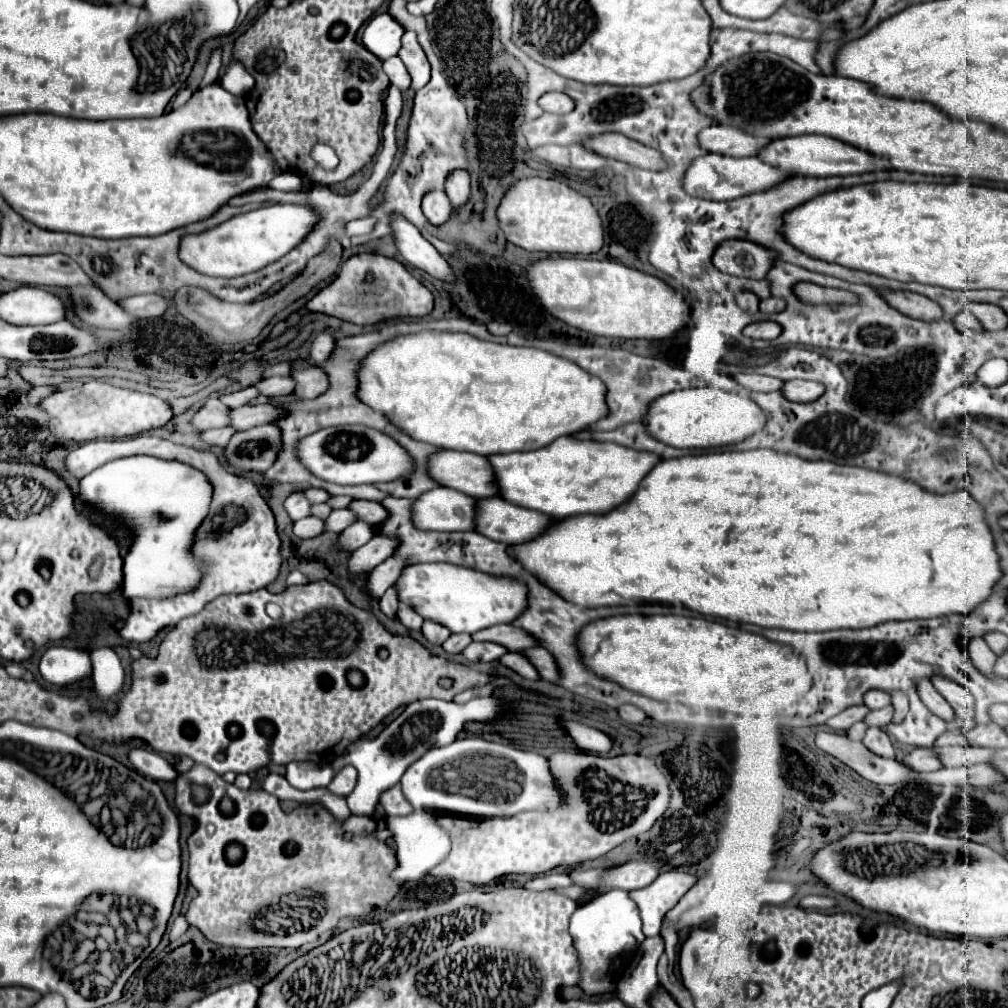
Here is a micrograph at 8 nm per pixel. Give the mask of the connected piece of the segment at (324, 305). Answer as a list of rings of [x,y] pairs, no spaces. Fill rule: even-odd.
[[[359,253],[343,263],[337,279],[321,289],[307,303],[307,309],[357,325],[371,325],[389,317],[425,317],[433,311],[433,295],[397,259]]]

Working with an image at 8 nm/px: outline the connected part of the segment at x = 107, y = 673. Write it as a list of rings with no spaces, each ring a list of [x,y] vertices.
[[[99,647],[91,651],[91,665],[93,665],[93,683],[99,697],[113,697],[123,687],[123,667],[119,663],[119,657],[109,647]]]

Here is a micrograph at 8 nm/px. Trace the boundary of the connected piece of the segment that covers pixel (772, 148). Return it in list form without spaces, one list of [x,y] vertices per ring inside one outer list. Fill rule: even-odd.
[[[799,135],[799,137],[775,139],[773,143],[767,143],[757,151],[757,159],[765,165],[785,169],[789,177],[831,177],[831,175],[853,175],[853,173],[887,169],[883,159],[873,159],[871,155],[865,155],[865,151],[857,151],[847,143],[823,135]]]

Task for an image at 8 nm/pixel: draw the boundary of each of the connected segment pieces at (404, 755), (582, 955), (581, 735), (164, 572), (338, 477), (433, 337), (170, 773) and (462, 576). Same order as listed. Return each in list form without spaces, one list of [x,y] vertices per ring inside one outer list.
[[[495,697],[471,699],[465,705],[457,705],[455,701],[447,703],[441,699],[421,699],[407,705],[405,711],[391,725],[387,725],[379,737],[353,741],[343,755],[331,761],[331,767],[335,773],[339,773],[345,765],[353,765],[359,773],[357,787],[347,797],[347,805],[351,813],[371,815],[375,811],[375,805],[379,803],[379,795],[391,789],[393,785],[397,785],[405,769],[413,761],[417,761],[421,755],[425,755],[425,751],[453,743],[457,733],[463,729],[467,721],[491,721],[503,711],[505,711],[505,703]]]
[[[609,891],[577,907],[577,911],[571,915],[569,933],[573,937],[577,957],[581,959],[579,987],[585,991],[585,995],[595,997],[605,993],[617,993],[619,975],[611,971],[613,959],[635,955],[641,943],[645,941],[645,935],[641,933],[641,919],[637,905],[629,899],[625,891]]]
[[[565,721],[563,725],[565,725],[567,733],[575,739],[575,743],[581,751],[587,751],[593,755],[609,755],[609,751],[613,749],[613,741],[605,733],[601,733],[593,727],[587,727],[583,723],[573,723],[573,721]]]
[[[149,455],[123,457],[97,467],[89,475],[85,475],[79,483],[79,499],[83,505],[97,509],[111,521],[125,525],[131,533],[131,545],[127,555],[123,557],[125,569],[125,597],[169,597],[191,591],[201,581],[201,565],[189,553],[193,531],[199,527],[205,511],[209,511],[211,503],[211,487],[209,481],[193,467],[177,461],[163,461]]]
[[[345,425],[319,429],[297,443],[297,459],[303,467],[323,479],[337,485],[363,485],[393,481],[413,471],[413,461],[405,449],[401,449],[391,437],[369,429],[365,425]]]
[[[425,329],[425,331],[419,331],[419,333],[411,333],[411,335],[397,335],[397,337],[389,339],[389,341],[379,343],[369,355],[359,359],[355,373],[357,373],[355,397],[363,405],[367,405],[367,407],[375,409],[377,413],[381,413],[383,417],[387,417],[399,431],[407,433],[415,441],[423,441],[423,443],[429,443],[433,447],[469,451],[469,453],[477,453],[477,455],[539,449],[541,445],[553,443],[561,435],[573,435],[577,431],[587,429],[591,423],[595,423],[597,419],[601,419],[605,415],[605,385],[601,383],[601,379],[581,371],[581,367],[577,367],[575,363],[565,361],[561,357],[555,357],[551,353],[545,353],[541,349],[533,349],[533,347],[511,347],[511,345],[499,345],[499,343],[491,343],[491,341],[481,341],[481,339],[477,339],[477,337],[469,335],[469,333],[427,331]]]
[[[131,749],[129,759],[137,771],[151,777],[153,781],[175,781],[177,771],[157,753],[145,749]]]
[[[449,563],[405,567],[393,587],[401,603],[411,605],[415,597],[419,597],[419,615],[447,627],[451,633],[475,633],[497,623],[511,623],[527,607],[527,591],[521,581],[489,577],[485,573],[467,567],[453,567]]]

